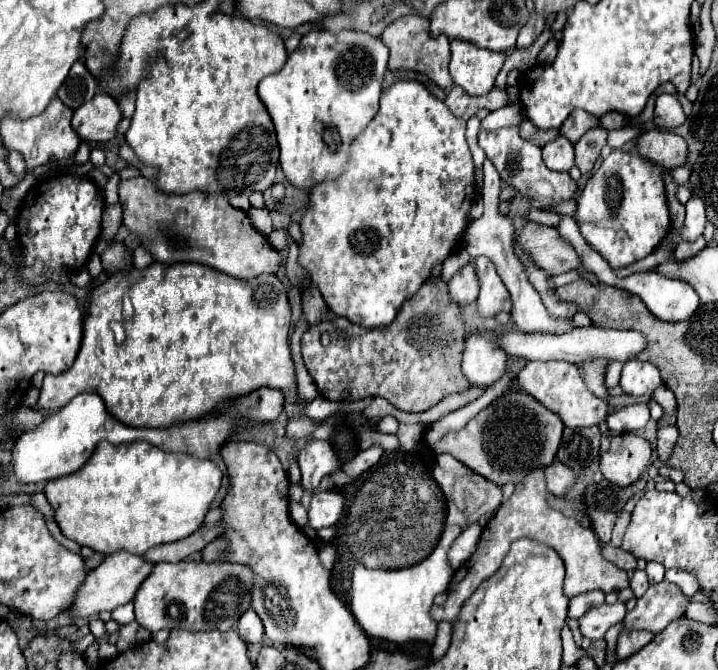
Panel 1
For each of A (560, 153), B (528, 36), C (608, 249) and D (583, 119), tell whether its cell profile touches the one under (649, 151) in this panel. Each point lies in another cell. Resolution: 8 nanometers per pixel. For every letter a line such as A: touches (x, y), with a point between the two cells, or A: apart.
A: apart
B: apart
C: touches (650, 161)
D: apart

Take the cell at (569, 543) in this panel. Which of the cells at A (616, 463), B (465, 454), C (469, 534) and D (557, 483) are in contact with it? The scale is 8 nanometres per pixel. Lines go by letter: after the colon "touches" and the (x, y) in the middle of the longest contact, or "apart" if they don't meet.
A: apart
B: touches (528, 474)
C: touches (473, 551)
D: touches (546, 481)

